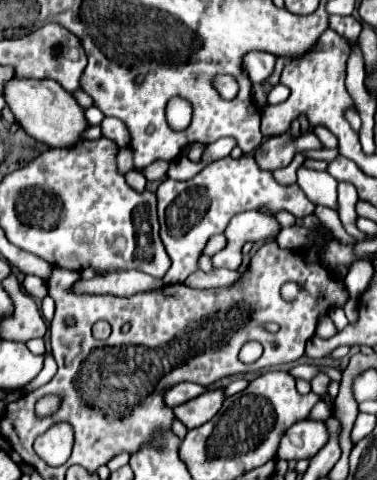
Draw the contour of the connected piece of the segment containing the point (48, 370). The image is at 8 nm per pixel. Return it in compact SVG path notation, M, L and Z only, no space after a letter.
M45 353L45 365L43 365L43 369L41 369L41 373L25 387L25 389L37 389L37 387L41 387L41 385L45 385L53 375L55 375L55 371L57 371L57 365L55 365L55 359L49 355L49 353Z

